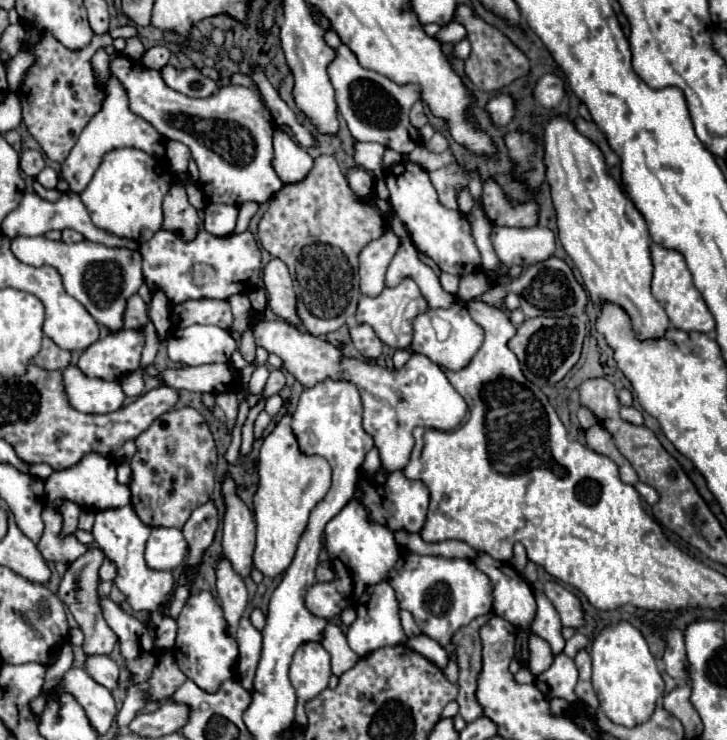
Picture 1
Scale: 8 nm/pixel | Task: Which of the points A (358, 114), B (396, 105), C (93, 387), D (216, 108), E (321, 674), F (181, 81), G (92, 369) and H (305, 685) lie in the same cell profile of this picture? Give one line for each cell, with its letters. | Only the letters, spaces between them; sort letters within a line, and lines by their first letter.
A B
C
D
E H
F
G

